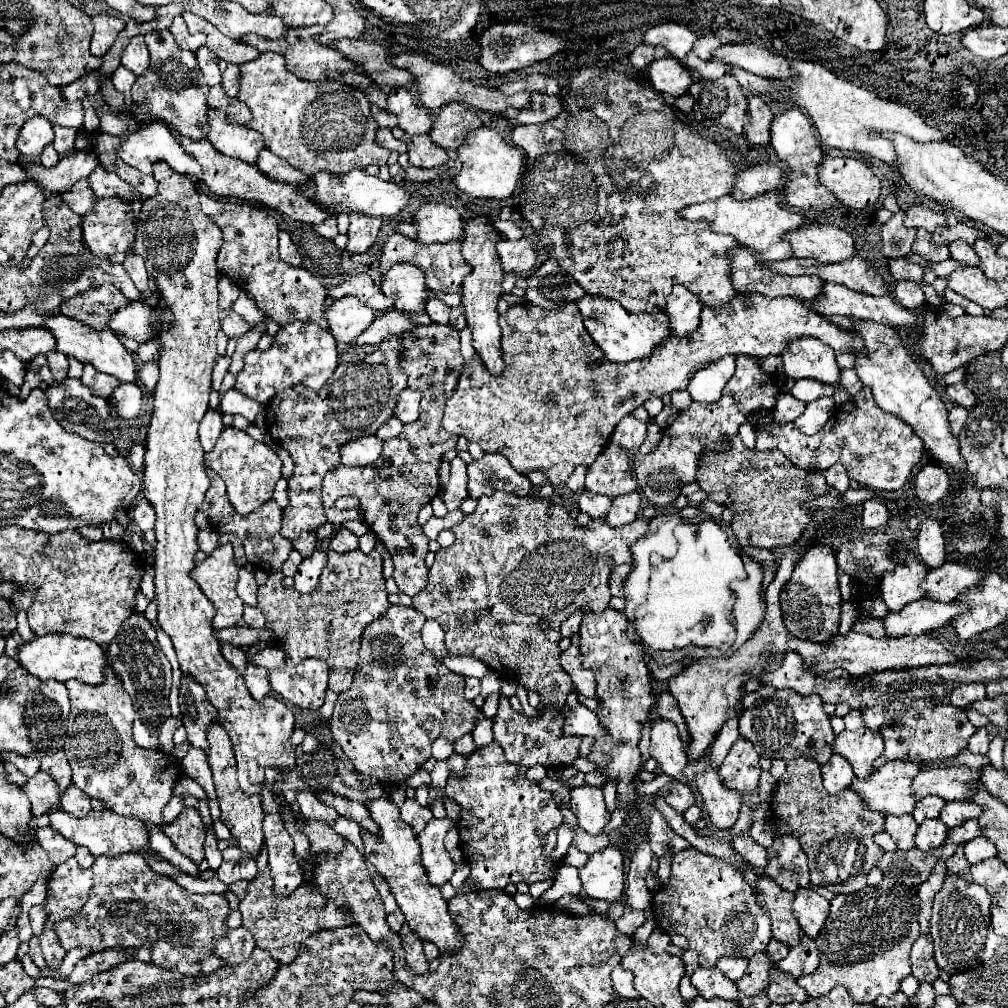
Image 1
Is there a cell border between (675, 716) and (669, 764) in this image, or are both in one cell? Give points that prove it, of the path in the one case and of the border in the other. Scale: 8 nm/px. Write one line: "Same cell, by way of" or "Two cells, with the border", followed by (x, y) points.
Two cells, with the border (657, 718), (663, 718), (667, 721), (672, 721), (677, 726), (677, 729), (679, 730), (679, 735), (683, 740), (683, 745), (686, 748)

